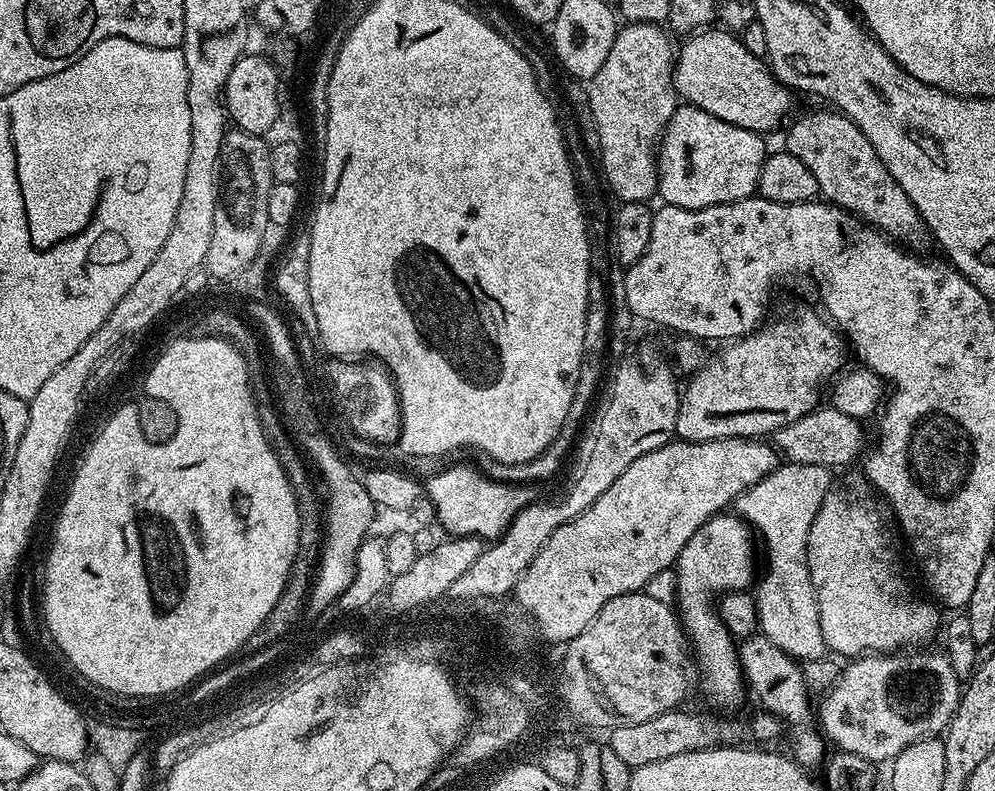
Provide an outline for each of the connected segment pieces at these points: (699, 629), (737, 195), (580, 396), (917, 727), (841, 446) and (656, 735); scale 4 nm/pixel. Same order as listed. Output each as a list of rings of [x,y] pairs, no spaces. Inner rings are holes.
[[[714,515],[701,528],[694,530],[690,542],[682,546],[674,565],[678,616],[694,653],[702,688],[704,684],[709,702],[720,708],[716,710],[732,710],[743,698],[744,692],[746,694],[746,681],[741,671],[737,641],[720,621],[720,613],[714,607],[714,601],[718,594],[751,589],[758,576],[756,548],[752,545],[753,529],[739,515],[728,515]]]
[[[684,102],[674,110],[656,158],[658,196],[664,204],[679,208],[709,208],[757,195],[762,166],[766,159],[765,137],[742,130],[698,106]]]
[[[596,278],[589,279],[586,330],[584,331],[584,349],[582,350],[580,373],[578,374],[578,382],[574,390],[574,402],[570,402],[570,414],[566,414],[566,422],[562,422],[562,430],[558,434],[558,438],[554,438],[552,445],[546,450],[542,450],[542,454],[538,454],[538,458],[530,458],[530,462],[522,462],[521,464],[498,462],[494,458],[490,458],[486,455],[477,455],[475,457],[477,460],[474,460],[475,467],[479,468],[482,474],[486,474],[486,478],[497,480],[498,482],[506,482],[507,484],[535,485],[537,483],[536,480],[550,479],[551,476],[563,466],[564,459],[566,459],[566,464],[570,453],[573,451],[574,441],[577,439],[578,433],[581,431],[582,425],[589,415],[590,405],[593,403],[594,397],[598,392],[596,383],[599,382],[600,371],[604,368],[604,352],[606,353],[606,349],[609,347],[609,323],[610,300],[606,295],[605,281],[603,279],[602,281],[596,280]],[[588,403],[590,403],[589,408]],[[572,439],[574,439],[573,444]],[[568,451],[570,451],[569,456]]]
[[[897,650],[887,654],[865,654],[853,659],[851,662],[845,663],[836,684],[819,697],[820,724],[818,723],[818,728],[824,740],[827,741],[833,749],[849,752],[850,754],[858,754],[858,758],[866,758],[873,762],[881,762],[880,760],[891,762],[896,759],[896,755],[898,755],[899,752],[906,750],[906,746],[910,746],[919,740],[930,740],[939,737],[941,733],[947,729],[948,723],[951,722],[953,716],[956,715],[956,708],[960,704],[960,697],[962,695],[962,680],[961,677],[956,676],[954,667],[951,666],[951,662],[943,651],[924,651],[928,650]]]
[[[817,406],[810,414],[779,428],[774,434],[774,448],[787,463],[839,470],[843,464],[852,464],[856,459],[857,463],[861,459],[866,448],[864,427],[861,421],[850,414],[842,414],[831,406]]]
[[[763,710],[757,711],[757,716],[752,716],[749,720],[735,720],[732,714],[720,714],[716,715],[720,717],[716,717],[707,716],[704,712],[684,711],[664,712],[646,722],[634,722],[613,728],[607,733],[606,746],[614,750],[614,754],[618,754],[618,758],[622,758],[622,762],[626,762],[626,766],[631,770],[650,766],[650,762],[662,762],[662,758],[674,758],[674,754],[740,746],[751,741],[748,740],[751,736],[756,740],[776,740],[782,728],[779,717]]]

